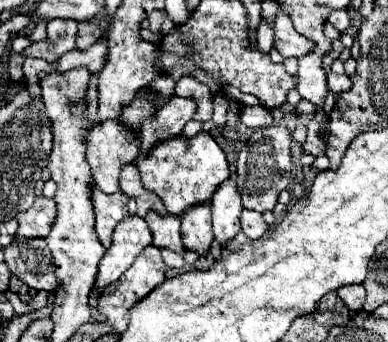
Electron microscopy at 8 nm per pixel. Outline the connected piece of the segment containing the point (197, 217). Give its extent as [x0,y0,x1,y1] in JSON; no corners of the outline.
[180,204,212,254]

